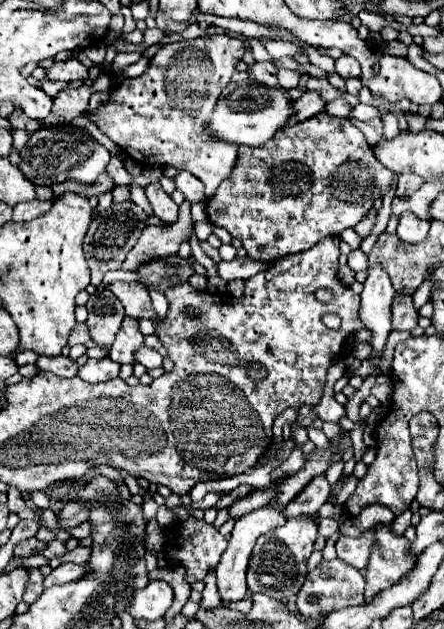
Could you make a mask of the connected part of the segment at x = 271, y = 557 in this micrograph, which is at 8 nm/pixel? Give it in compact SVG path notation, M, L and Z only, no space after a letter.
M317 515L293 517L269 535L261 535L261 539L257 539L247 571L247 585L253 593L267 593L277 601L289 599L291 595L299 593L307 575L307 559L313 553L313 545L317 539L317 523Z

